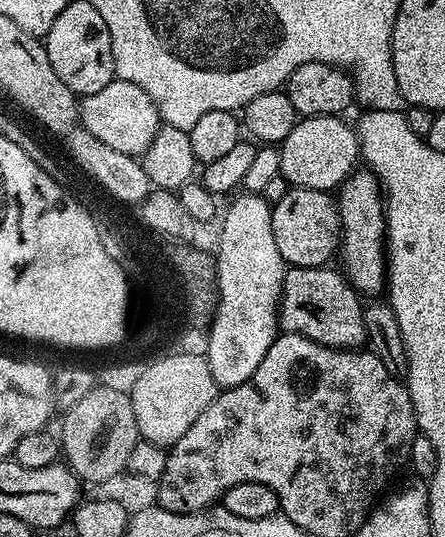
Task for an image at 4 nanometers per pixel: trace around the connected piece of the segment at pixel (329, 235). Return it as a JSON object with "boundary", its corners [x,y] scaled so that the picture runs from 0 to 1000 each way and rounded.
{"boundary":[[[652,348],[636,374],[611,380],[609,434],[618,434],[618,456],[649,497],[726,497],[739,480],[760,473],[766,456],[766,399],[757,393],[755,369],[742,358],[717,352]]]}

